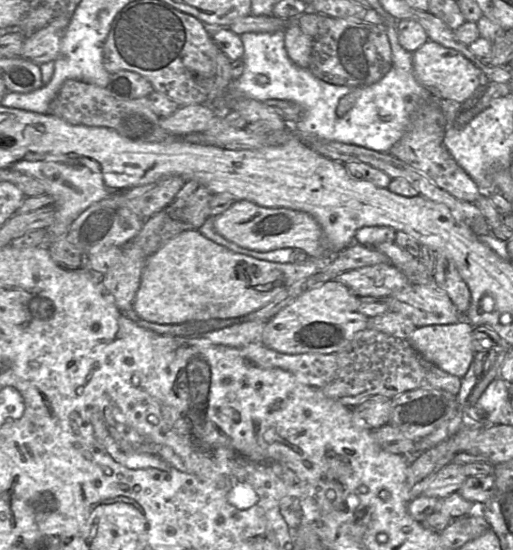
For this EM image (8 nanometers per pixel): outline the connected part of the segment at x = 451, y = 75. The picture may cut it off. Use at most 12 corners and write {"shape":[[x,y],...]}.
{"shape":[[430,39],[412,53],[416,81],[458,104],[483,91],[460,52]]}

